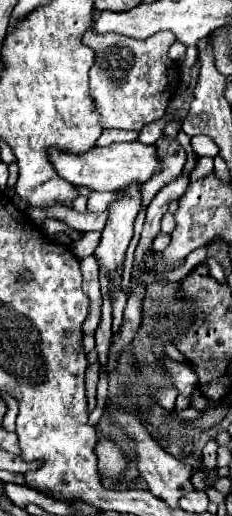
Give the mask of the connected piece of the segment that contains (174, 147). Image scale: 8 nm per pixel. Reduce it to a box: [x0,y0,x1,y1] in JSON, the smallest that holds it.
[141,136,187,210]

